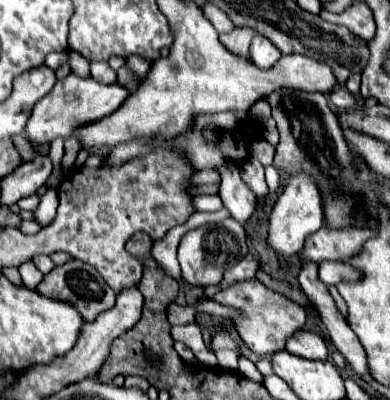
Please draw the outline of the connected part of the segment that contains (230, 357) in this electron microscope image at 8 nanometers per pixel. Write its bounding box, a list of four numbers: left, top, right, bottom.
[215,350,238,372]

